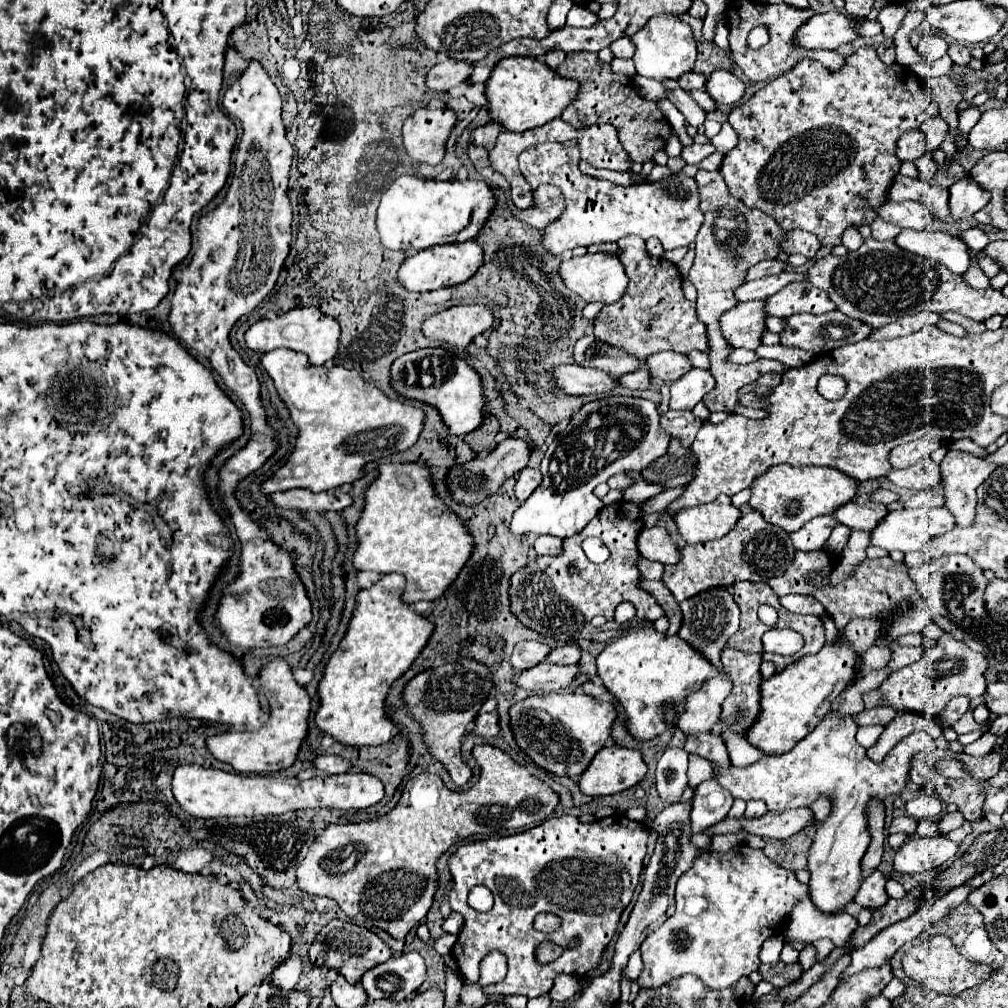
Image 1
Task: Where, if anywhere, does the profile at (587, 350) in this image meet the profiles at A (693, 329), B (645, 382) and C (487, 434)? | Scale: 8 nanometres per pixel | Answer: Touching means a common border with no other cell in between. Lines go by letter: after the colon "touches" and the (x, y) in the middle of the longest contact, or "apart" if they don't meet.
A: touches (618, 347)
B: touches (631, 371)
C: apart

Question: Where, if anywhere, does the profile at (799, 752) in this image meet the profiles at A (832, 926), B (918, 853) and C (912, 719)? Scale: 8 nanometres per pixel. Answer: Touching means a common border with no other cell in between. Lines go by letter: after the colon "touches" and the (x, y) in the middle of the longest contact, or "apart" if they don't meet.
A: touches (820, 910)
B: apart
C: touches (896, 744)

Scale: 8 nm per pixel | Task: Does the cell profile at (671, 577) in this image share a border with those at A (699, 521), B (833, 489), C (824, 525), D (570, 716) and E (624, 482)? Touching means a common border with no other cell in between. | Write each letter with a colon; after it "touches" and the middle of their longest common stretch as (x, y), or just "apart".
A: touches (716, 538)
B: touches (770, 522)
C: touches (792, 542)
D: apart
E: apart

